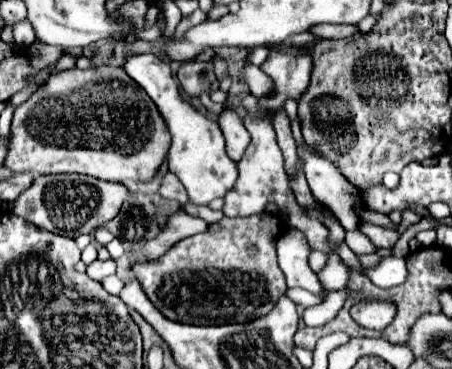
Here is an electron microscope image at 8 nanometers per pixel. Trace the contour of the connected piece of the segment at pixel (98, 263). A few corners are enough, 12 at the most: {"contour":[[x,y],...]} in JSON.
{"contour":[[95,260],[87,276],[97,282],[115,274],[115,260]]}

